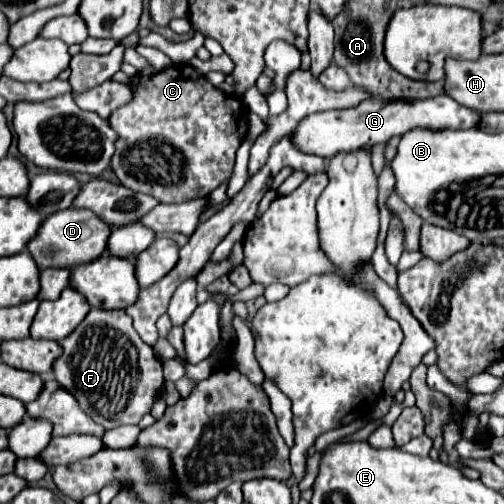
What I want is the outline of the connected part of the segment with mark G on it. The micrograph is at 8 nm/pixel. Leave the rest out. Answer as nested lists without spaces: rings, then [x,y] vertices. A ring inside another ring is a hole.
[[[439,95],[423,101],[385,101],[379,97],[363,101],[359,107],[341,109],[341,111],[321,111],[315,115],[307,115],[307,119],[299,121],[299,127],[291,133],[291,141],[299,151],[331,157],[341,151],[355,151],[365,145],[385,143],[395,135],[403,135],[413,127],[429,127],[429,129],[473,129],[479,123],[479,113],[457,105],[449,95]]]

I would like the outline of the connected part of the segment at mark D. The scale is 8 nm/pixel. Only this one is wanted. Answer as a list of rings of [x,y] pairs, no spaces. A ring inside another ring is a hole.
[[[71,207],[71,209],[57,211],[55,215],[45,217],[43,227],[39,227],[39,235],[31,239],[27,249],[39,269],[47,269],[47,267],[71,269],[75,265],[97,259],[107,249],[109,233],[111,233],[111,227],[105,225],[101,219],[97,219],[91,211]]]

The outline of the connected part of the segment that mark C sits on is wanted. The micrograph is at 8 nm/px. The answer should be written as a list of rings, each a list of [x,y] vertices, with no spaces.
[[[175,63],[167,71],[159,71],[147,79],[133,77],[131,85],[135,89],[133,101],[127,107],[113,111],[109,117],[111,127],[119,135],[111,167],[121,185],[151,195],[159,203],[187,203],[187,199],[201,199],[221,183],[229,181],[235,163],[235,151],[247,135],[249,109],[243,101],[213,87],[187,63]]]

